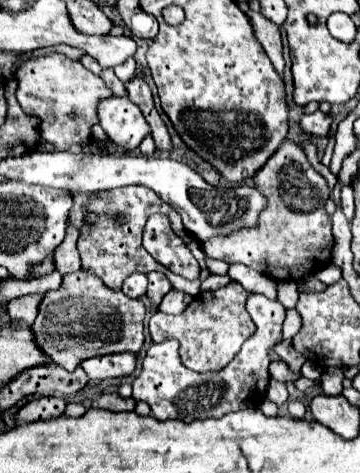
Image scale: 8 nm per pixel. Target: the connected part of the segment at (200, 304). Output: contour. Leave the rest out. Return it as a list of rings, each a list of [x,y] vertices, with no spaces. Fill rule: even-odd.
[[[231,282],[217,292],[205,292],[205,296],[199,294],[181,316],[165,316],[161,312],[155,312],[149,320],[151,338],[155,344],[163,340],[177,340],[181,344],[179,348],[181,364],[189,370],[197,372],[221,370],[235,358],[243,342],[251,338],[255,332],[255,324],[245,310],[247,294],[249,292],[241,284]]]

